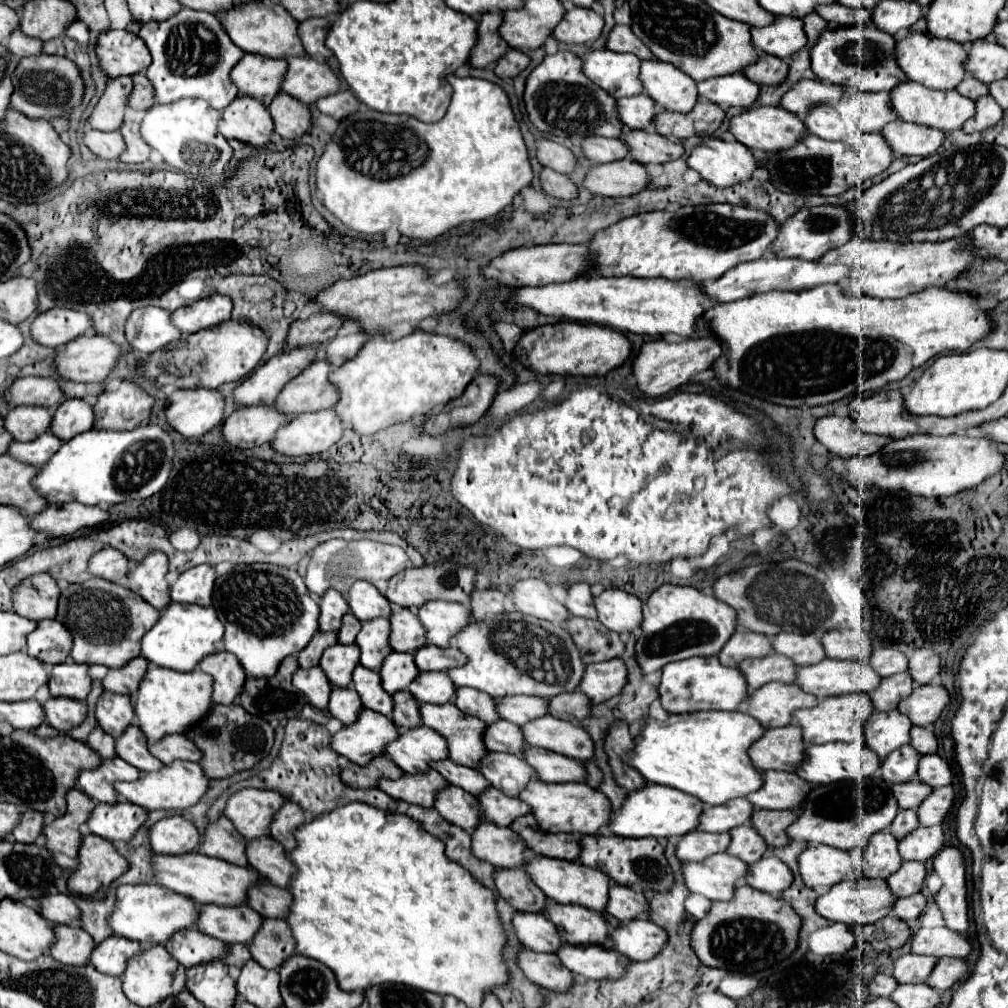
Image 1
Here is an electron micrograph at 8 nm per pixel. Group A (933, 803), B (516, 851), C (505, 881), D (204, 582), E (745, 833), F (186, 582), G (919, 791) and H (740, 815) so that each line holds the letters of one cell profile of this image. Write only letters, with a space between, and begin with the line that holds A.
A
B
C
D F
E
G
H

